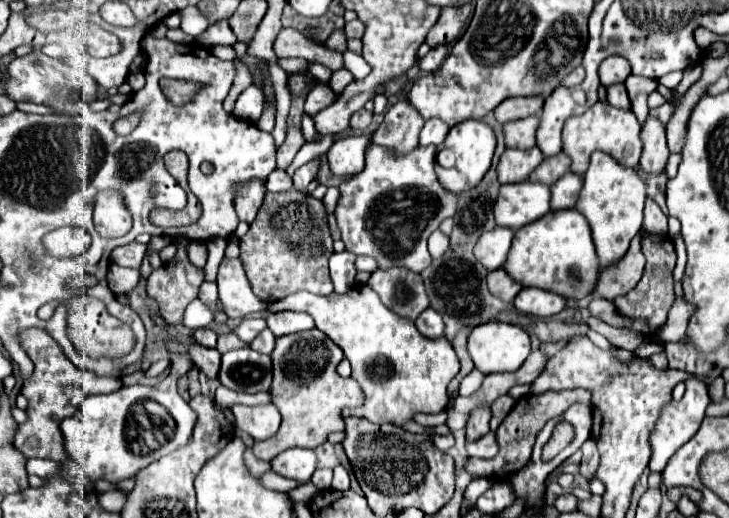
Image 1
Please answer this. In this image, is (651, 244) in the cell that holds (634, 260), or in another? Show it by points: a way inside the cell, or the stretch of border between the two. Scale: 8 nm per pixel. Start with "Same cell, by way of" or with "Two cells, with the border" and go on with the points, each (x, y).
Two cells, with the border (614, 302), (614, 299), (627, 295), (632, 289), (635, 289), (642, 278), (645, 267), (645, 255), (641, 250), (640, 235)

